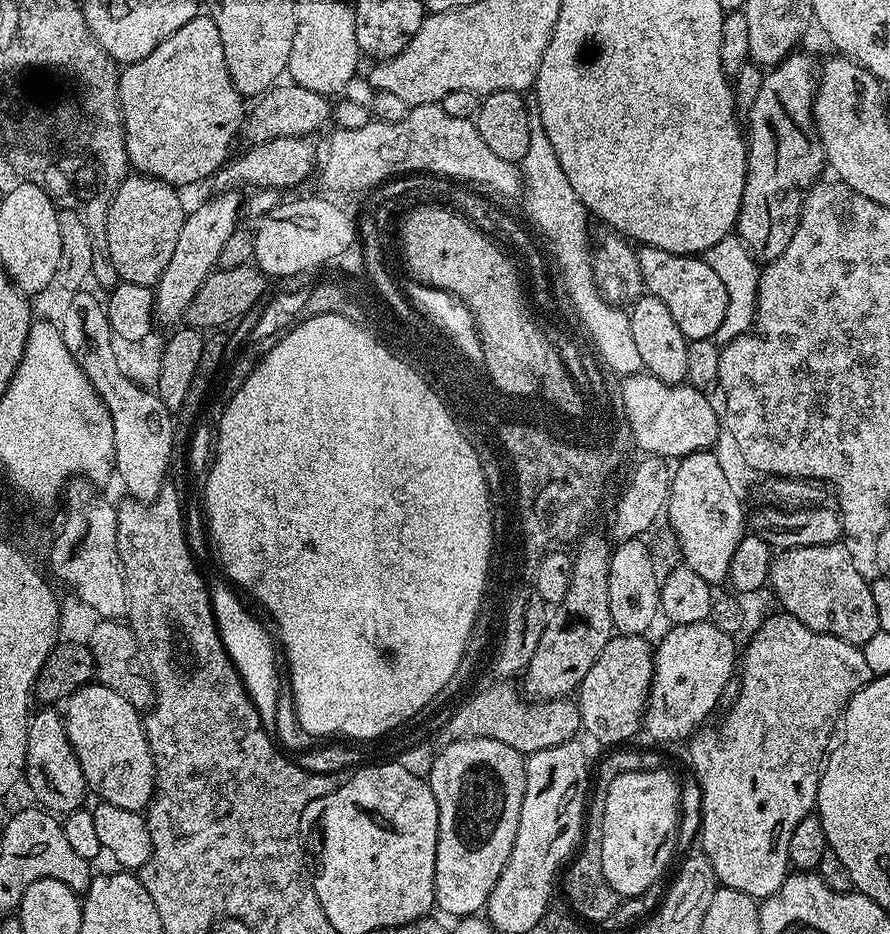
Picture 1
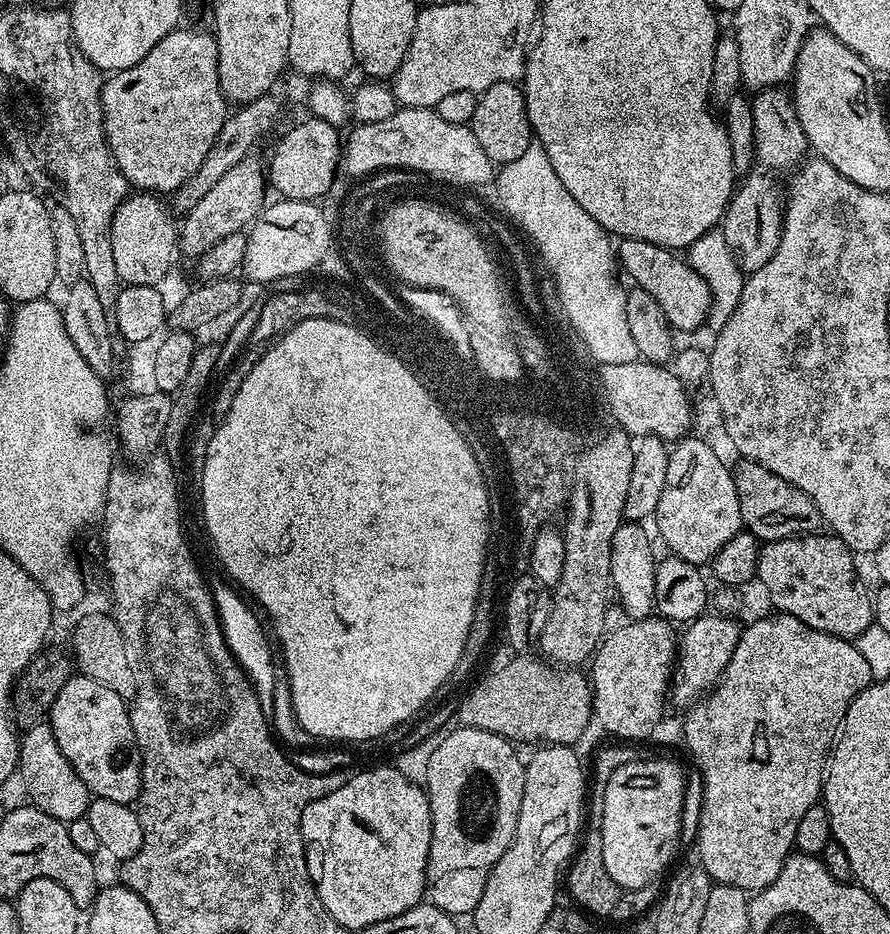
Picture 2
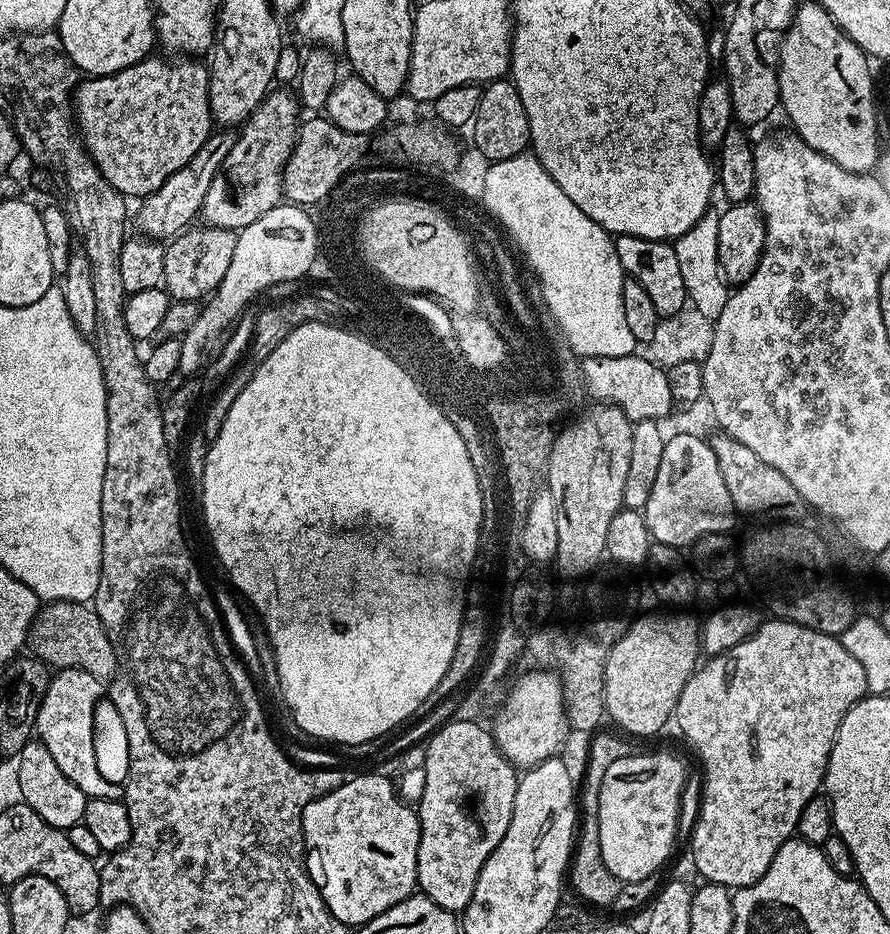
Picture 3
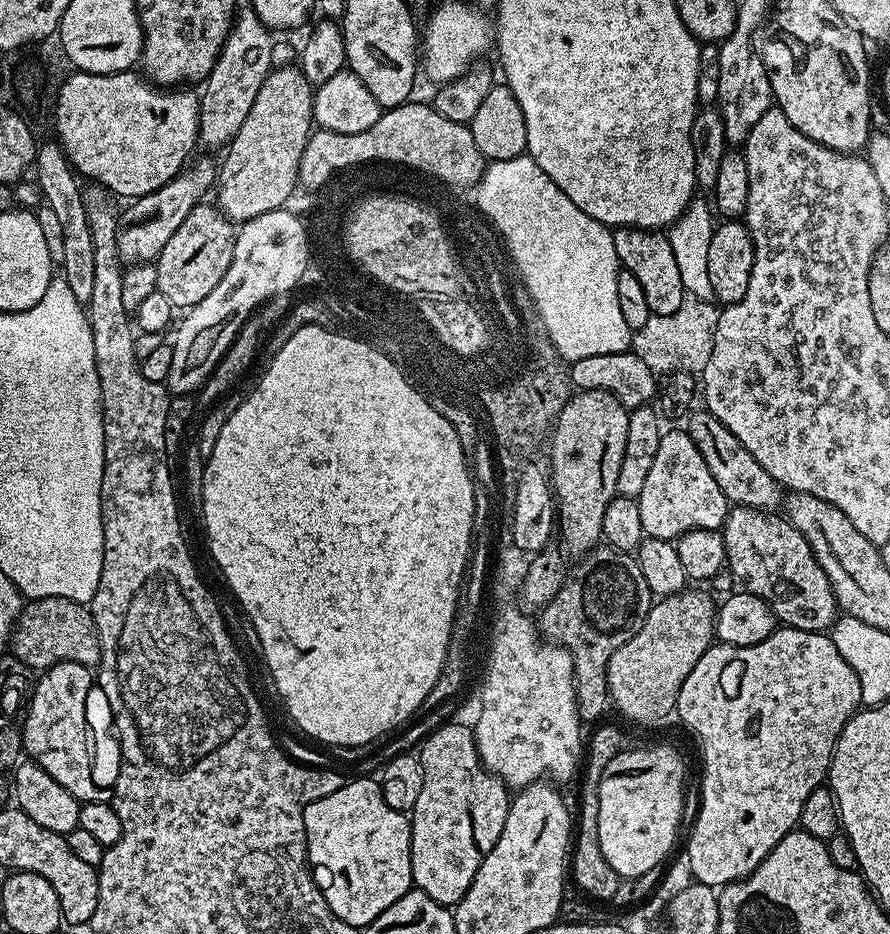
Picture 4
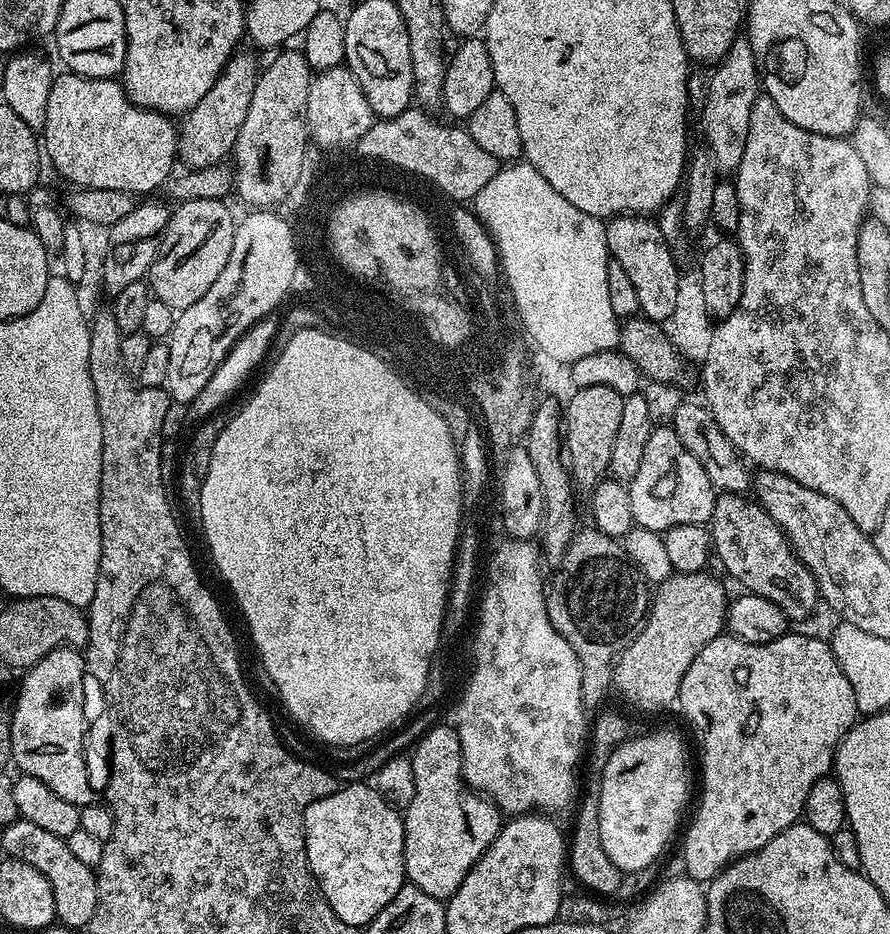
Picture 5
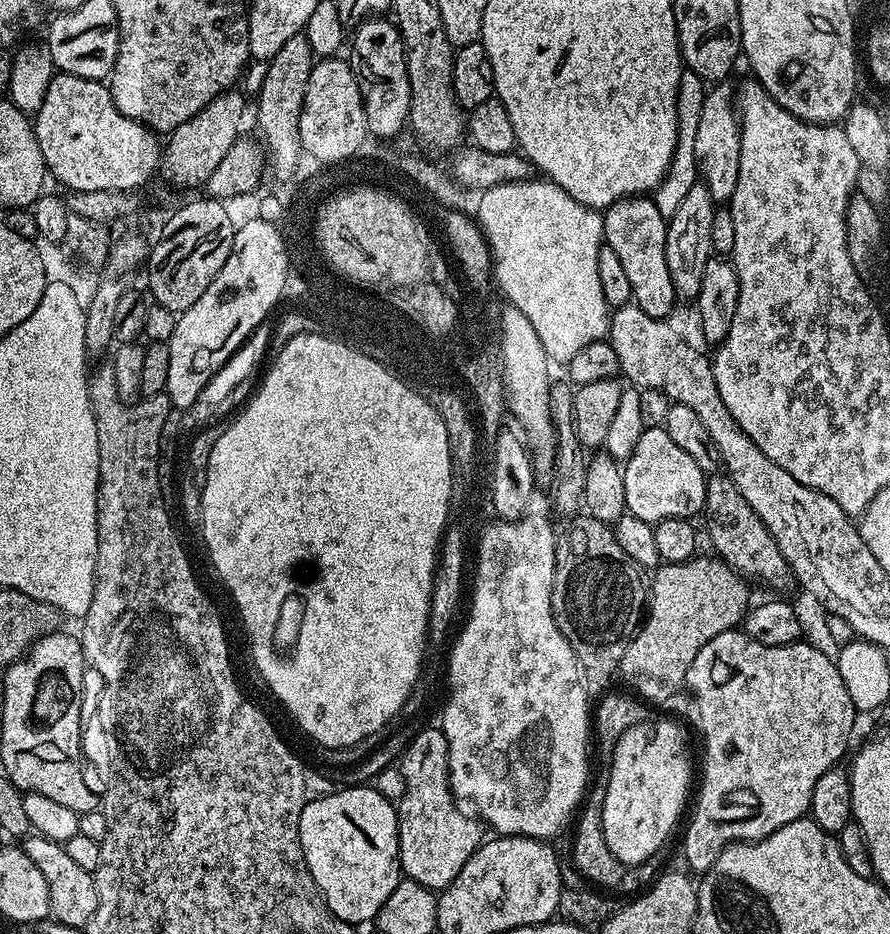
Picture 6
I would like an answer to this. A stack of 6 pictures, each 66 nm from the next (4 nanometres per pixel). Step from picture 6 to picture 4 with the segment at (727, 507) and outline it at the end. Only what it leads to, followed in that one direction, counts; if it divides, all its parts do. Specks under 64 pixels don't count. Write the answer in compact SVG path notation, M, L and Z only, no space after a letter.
M729 507L722 529L727 571L732 571L747 591L771 604L781 625L811 632L831 629L838 617L838 605L830 579L814 558L810 542L787 518L776 515L780 514L772 510Z

